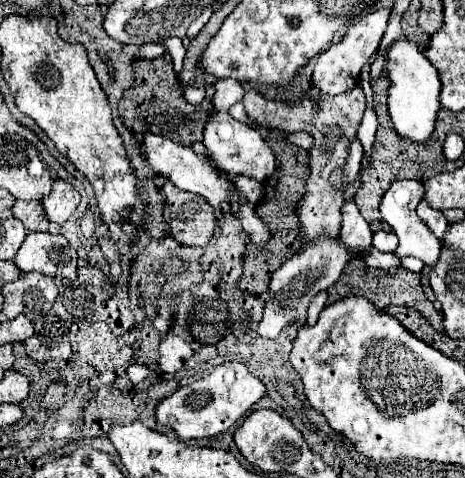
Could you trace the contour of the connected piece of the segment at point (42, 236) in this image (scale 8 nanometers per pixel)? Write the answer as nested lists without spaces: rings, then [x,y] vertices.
[[[29,233],[19,249],[19,255],[13,259],[15,265],[23,271],[37,271],[47,277],[67,277],[75,279],[77,277],[77,253],[75,249],[69,247],[67,239],[63,235],[51,235],[51,233]]]

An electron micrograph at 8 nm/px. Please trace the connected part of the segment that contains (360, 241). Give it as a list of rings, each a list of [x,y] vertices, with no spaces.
[[[353,197],[349,201],[345,201],[345,205],[341,207],[341,213],[343,213],[343,229],[341,229],[343,241],[347,245],[359,247],[359,249],[371,247],[373,231],[371,231],[369,223],[363,219],[363,215],[359,213]]]

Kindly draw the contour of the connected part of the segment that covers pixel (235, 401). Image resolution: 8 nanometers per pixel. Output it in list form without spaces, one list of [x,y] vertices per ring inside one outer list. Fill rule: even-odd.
[[[223,363],[215,367],[209,377],[181,387],[173,395],[165,397],[157,405],[157,421],[175,429],[183,441],[215,437],[235,425],[235,421],[243,417],[259,399],[263,399],[265,393],[265,385],[251,373],[245,373],[243,363]]]

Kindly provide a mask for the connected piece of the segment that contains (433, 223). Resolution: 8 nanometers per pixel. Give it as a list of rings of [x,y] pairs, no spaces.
[[[421,199],[421,203],[417,205],[417,213],[427,223],[427,227],[437,235],[437,239],[443,239],[443,233],[445,233],[447,225],[449,225],[445,215],[441,211],[437,211],[437,209],[431,209],[425,199]]]

